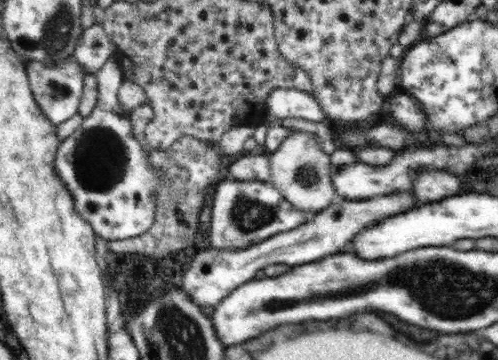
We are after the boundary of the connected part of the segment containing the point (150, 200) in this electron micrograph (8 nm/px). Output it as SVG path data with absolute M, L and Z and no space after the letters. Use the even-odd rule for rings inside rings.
M114 54L94 74L98 82L96 105L83 119L81 126L60 142L55 160L52 162L57 176L73 197L79 216L87 221L97 237L103 238L106 242L132 239L148 231L156 219L157 195L161 188L161 171L147 160L147 153L141 147L143 139L137 138L133 133L132 121L129 120L127 112L123 111L117 97L117 90L125 80L124 71L121 70L124 64L125 61Z

